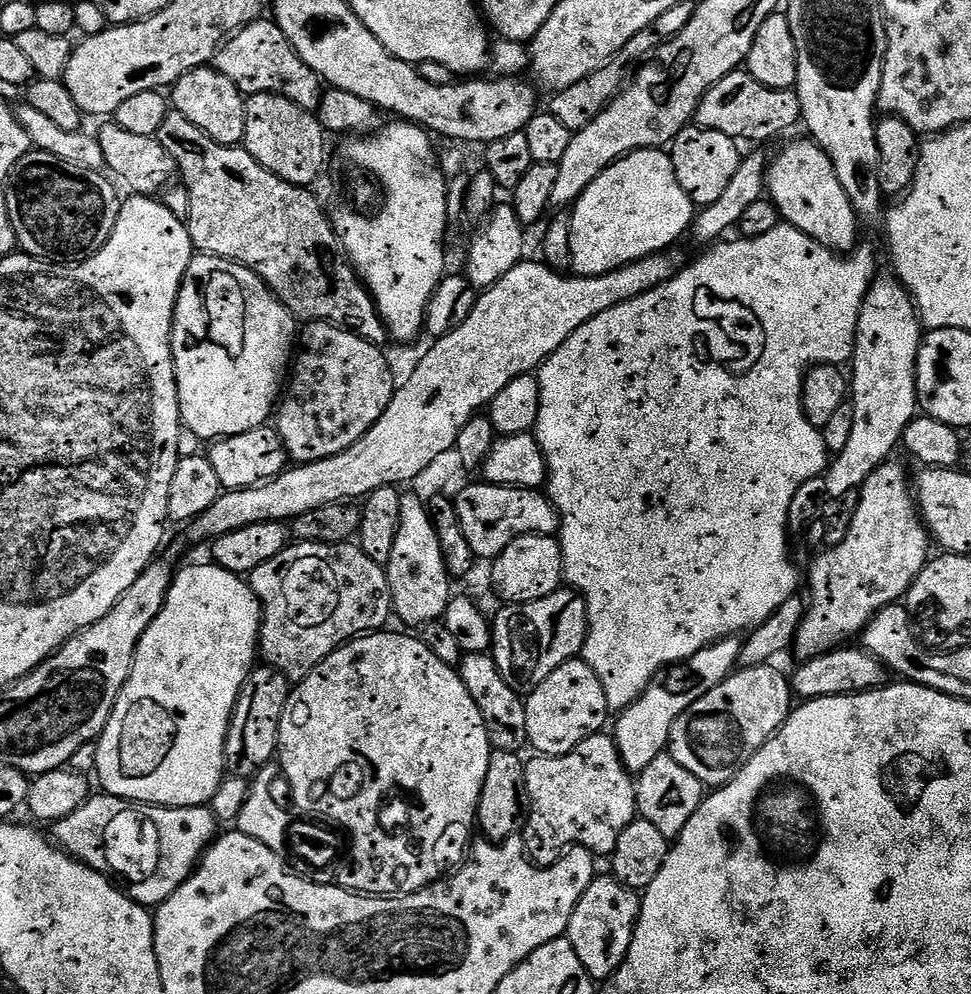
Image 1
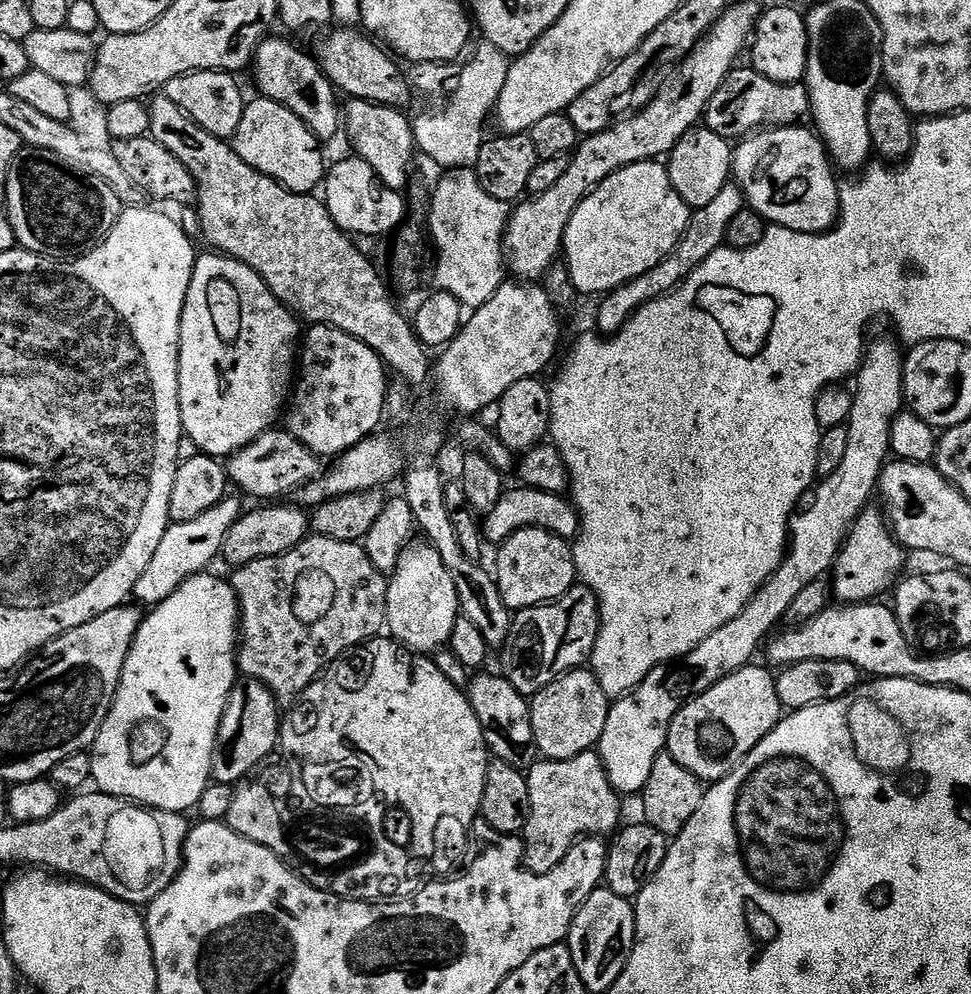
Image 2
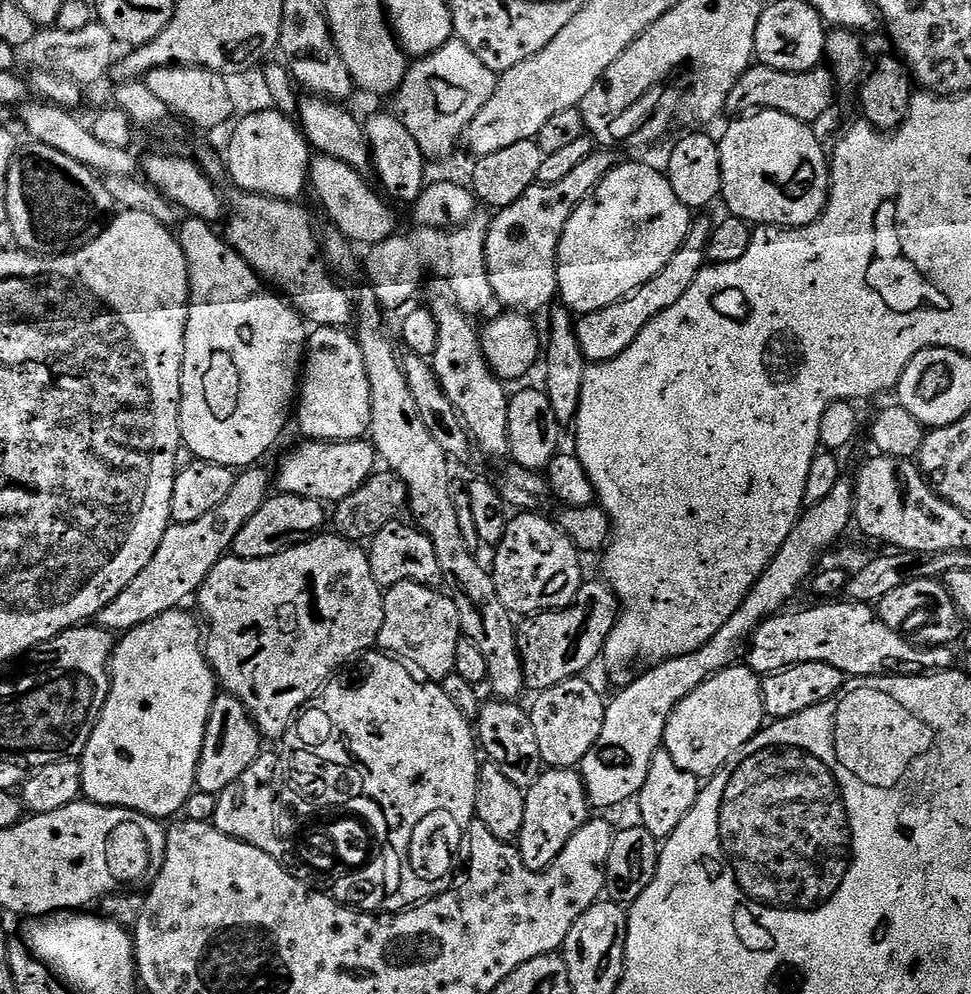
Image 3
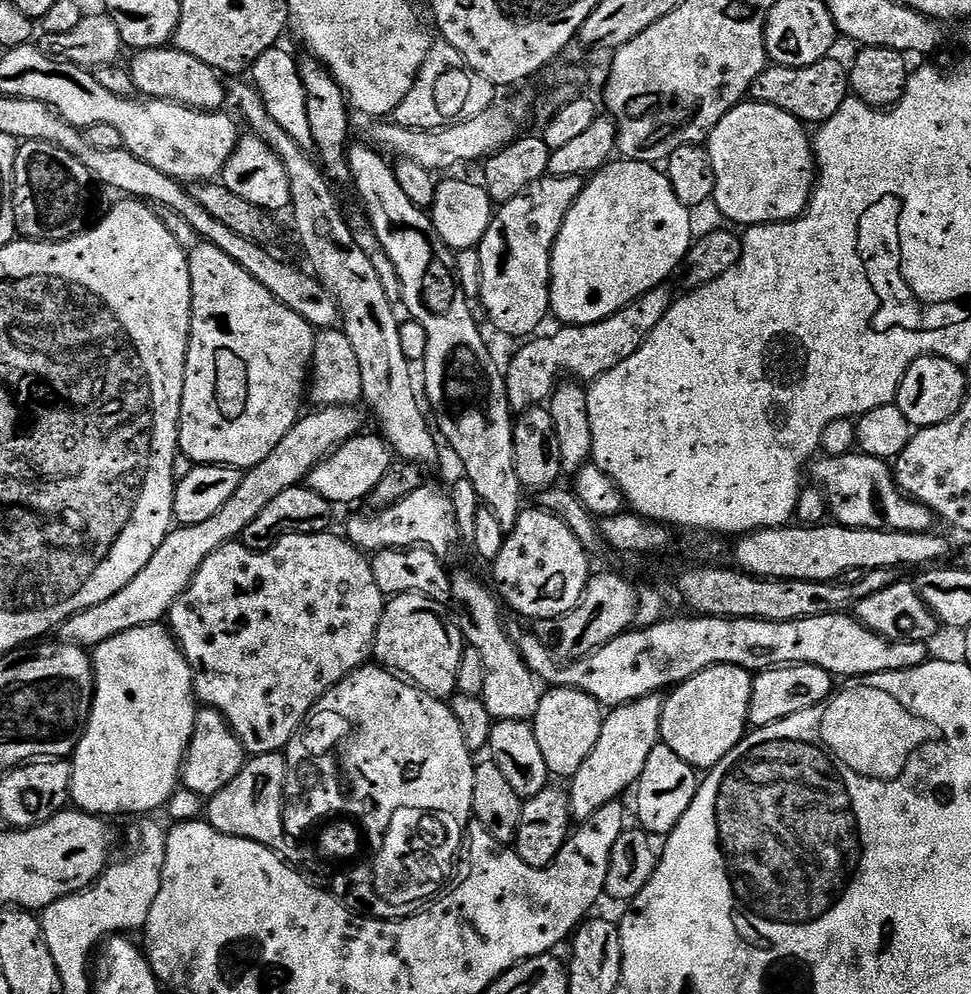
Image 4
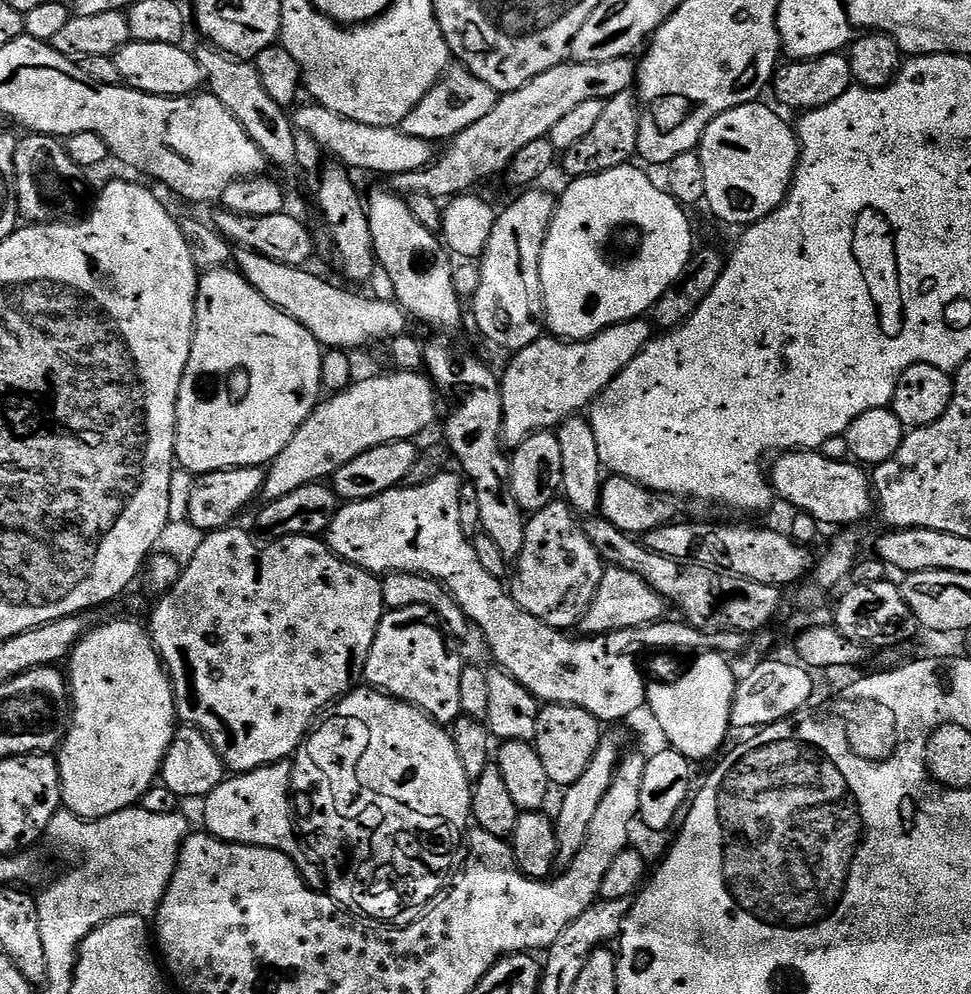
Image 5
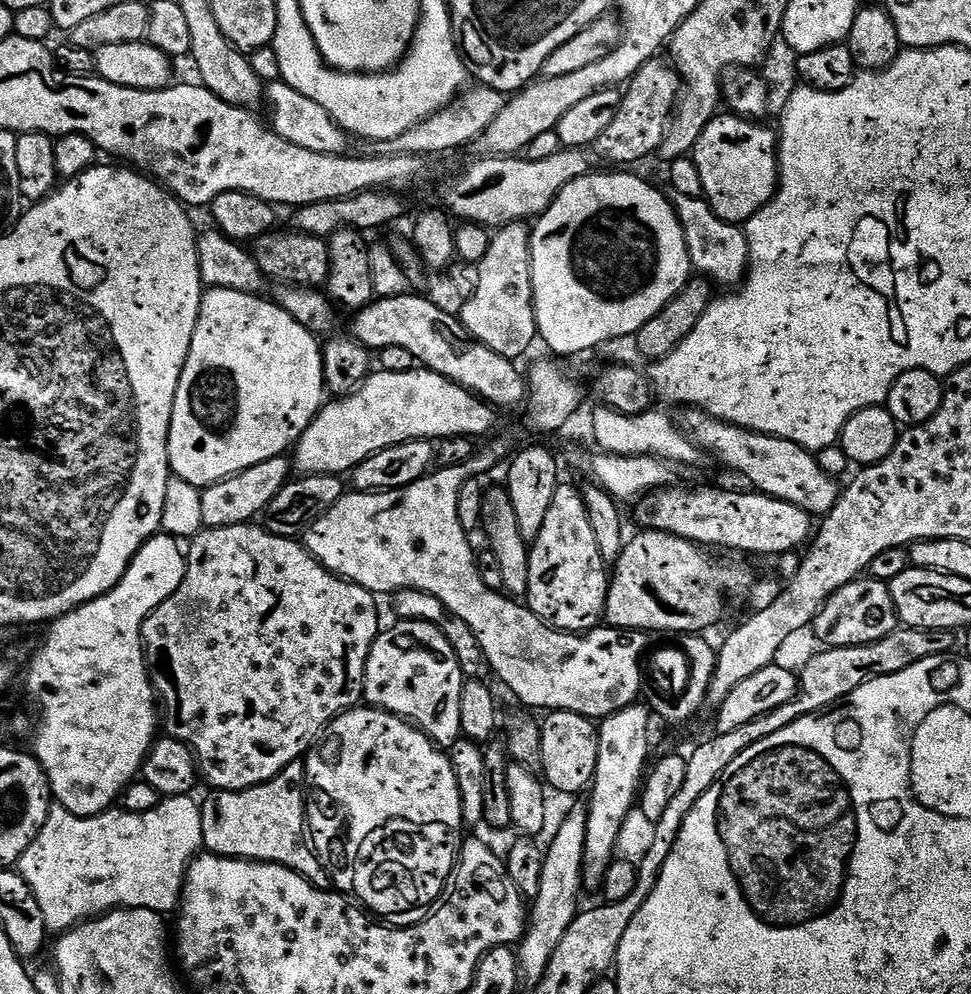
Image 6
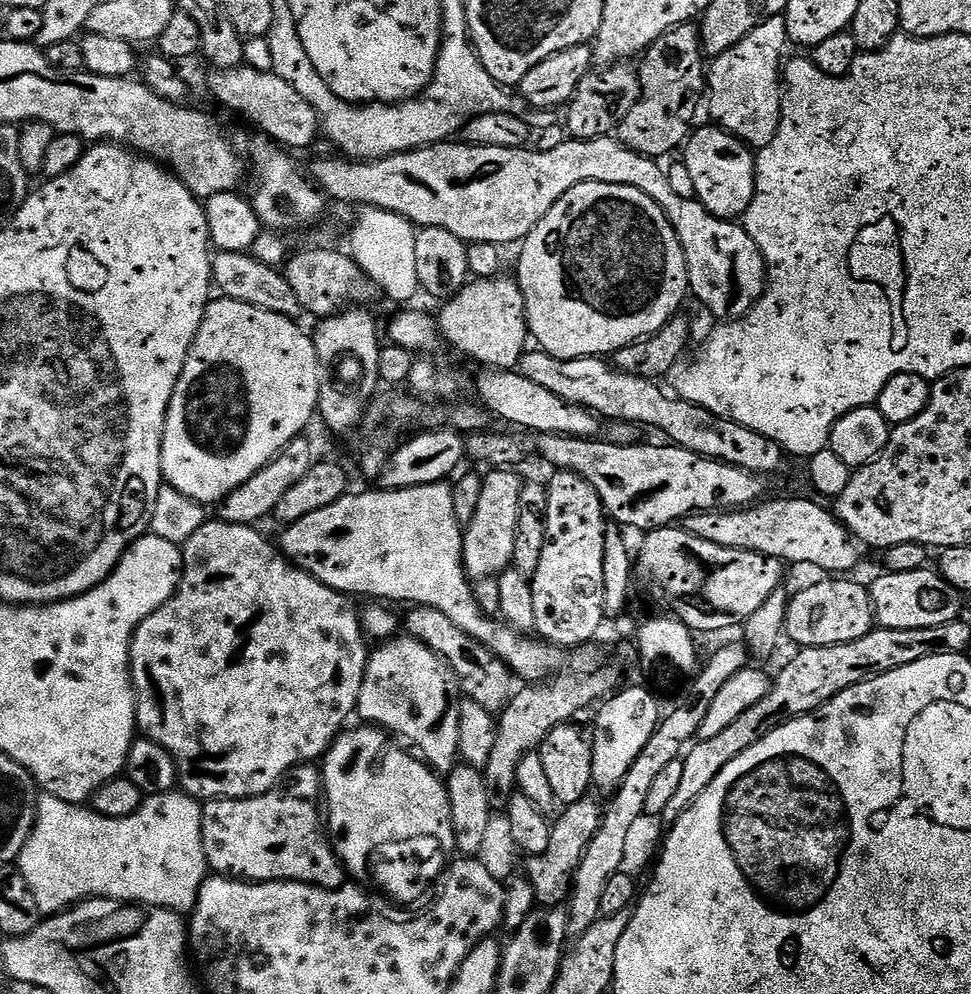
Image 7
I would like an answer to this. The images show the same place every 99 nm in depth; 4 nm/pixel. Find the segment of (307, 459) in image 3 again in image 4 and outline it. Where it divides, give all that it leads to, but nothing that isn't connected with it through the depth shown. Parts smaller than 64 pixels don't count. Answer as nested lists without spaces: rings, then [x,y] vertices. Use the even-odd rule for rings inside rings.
[[[361,434],[350,438],[322,462],[318,462],[318,466],[310,470],[306,486],[314,490],[314,494],[322,494],[322,498],[326,498],[334,506],[356,504],[359,500],[367,501],[393,462],[392,447],[386,443],[383,436]]]

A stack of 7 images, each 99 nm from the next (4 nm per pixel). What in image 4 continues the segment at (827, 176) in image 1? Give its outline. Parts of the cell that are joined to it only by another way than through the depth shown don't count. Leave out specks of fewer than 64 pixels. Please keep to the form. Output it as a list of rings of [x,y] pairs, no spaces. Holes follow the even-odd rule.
[[[741,102],[735,108],[731,108],[726,115],[714,126],[714,130],[708,135],[706,141],[706,151],[712,163],[712,173],[716,190],[714,193],[714,205],[728,220],[733,220],[736,224],[743,226],[755,226],[758,224],[783,224],[786,220],[795,220],[796,217],[804,215],[808,211],[808,199],[812,196],[816,179],[816,153],[812,151],[812,140],[810,132],[805,125],[801,124],[798,118],[786,114],[786,110],[778,110],[778,106],[769,104],[757,104],[755,102]]]

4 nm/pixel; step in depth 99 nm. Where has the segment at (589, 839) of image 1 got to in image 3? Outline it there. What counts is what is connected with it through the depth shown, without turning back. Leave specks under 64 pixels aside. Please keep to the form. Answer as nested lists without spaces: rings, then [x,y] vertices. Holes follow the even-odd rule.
[[[548,768],[524,793],[526,819],[518,837],[522,862],[530,870],[542,872],[556,861],[570,838],[590,819],[584,778],[576,768]]]

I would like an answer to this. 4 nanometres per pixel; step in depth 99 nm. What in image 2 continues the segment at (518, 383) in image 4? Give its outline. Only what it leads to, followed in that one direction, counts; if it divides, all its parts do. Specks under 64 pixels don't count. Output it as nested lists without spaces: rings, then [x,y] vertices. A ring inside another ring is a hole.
[[[729,182],[722,190],[722,194],[715,196],[707,206],[695,209],[689,215],[688,225],[682,234],[682,238],[676,243],[676,249],[666,257],[654,270],[646,270],[638,278],[618,286],[614,290],[603,293],[599,297],[600,305],[596,308],[596,324],[601,333],[614,334],[632,317],[646,302],[654,302],[660,296],[673,292],[678,285],[686,279],[710,254],[714,254],[725,243],[724,235],[730,226],[730,222],[746,206],[744,191],[735,182]]]

